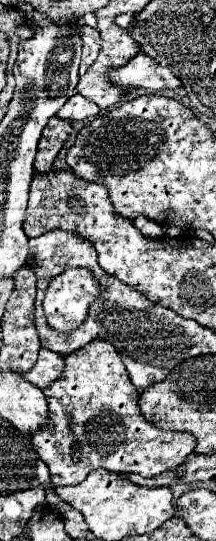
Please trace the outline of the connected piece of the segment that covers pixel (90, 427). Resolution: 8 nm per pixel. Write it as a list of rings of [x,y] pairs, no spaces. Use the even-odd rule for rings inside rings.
[[[94,340],[84,348],[66,356],[64,374],[44,388],[44,396],[48,400],[48,424],[32,436],[32,444],[50,470],[50,482],[54,486],[78,484],[92,470],[108,470],[108,472],[136,472],[144,478],[154,478],[166,470],[174,470],[184,462],[184,458],[196,448],[196,438],[188,432],[174,432],[158,428],[150,424],[138,408],[138,390],[130,382],[126,366],[116,352],[116,348],[108,340]]]

